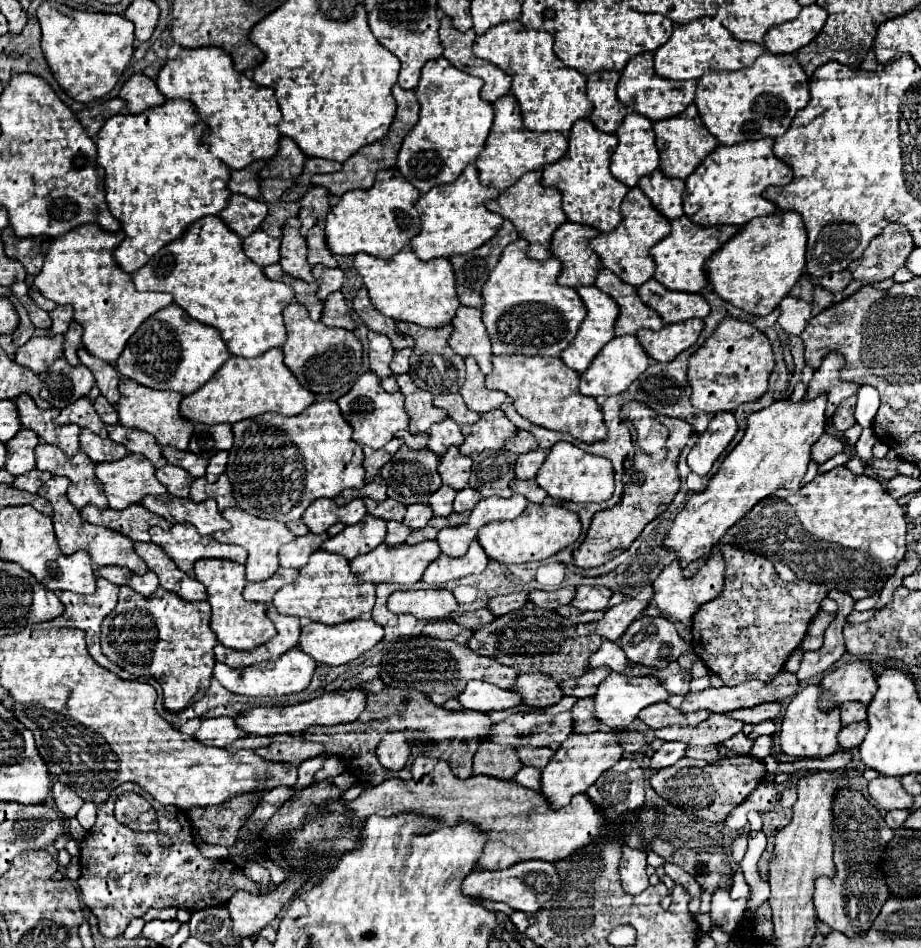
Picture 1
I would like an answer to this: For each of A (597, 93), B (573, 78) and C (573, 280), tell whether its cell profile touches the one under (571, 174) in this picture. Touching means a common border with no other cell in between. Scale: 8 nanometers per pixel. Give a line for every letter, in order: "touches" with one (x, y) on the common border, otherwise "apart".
A: touches (598, 129)
B: touches (574, 122)
C: touches (584, 224)

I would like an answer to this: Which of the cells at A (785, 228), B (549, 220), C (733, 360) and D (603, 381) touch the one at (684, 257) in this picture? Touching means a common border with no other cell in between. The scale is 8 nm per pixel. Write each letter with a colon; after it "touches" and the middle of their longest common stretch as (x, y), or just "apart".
A: touches (713, 254)
B: apart
C: apart
D: apart

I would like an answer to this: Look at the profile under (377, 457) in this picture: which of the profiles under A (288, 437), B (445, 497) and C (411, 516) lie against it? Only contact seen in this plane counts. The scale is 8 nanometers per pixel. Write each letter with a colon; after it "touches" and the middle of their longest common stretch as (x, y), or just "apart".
A: touches (362, 464)
B: apart
C: apart

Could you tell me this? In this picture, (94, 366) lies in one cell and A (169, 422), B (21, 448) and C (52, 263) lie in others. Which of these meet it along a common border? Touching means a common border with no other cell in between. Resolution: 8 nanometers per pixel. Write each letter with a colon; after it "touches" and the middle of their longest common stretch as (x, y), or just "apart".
A: touches (118, 392)
B: apart
C: touches (97, 356)

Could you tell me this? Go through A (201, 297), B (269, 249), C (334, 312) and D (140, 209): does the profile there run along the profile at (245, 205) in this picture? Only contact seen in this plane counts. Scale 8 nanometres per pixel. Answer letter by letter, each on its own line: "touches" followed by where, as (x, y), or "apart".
A: touches (229, 228)
B: touches (251, 234)
C: apart
D: touches (225, 205)

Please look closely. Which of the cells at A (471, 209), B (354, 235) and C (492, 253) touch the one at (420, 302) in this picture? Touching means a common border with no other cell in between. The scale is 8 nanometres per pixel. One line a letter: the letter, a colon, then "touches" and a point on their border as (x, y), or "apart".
A: touches (421, 258)
B: touches (380, 257)
C: touches (454, 281)

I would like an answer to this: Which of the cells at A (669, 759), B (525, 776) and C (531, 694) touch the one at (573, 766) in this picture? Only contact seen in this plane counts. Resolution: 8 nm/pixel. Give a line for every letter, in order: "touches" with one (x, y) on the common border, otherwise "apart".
A: apart
B: touches (540, 780)
C: apart

